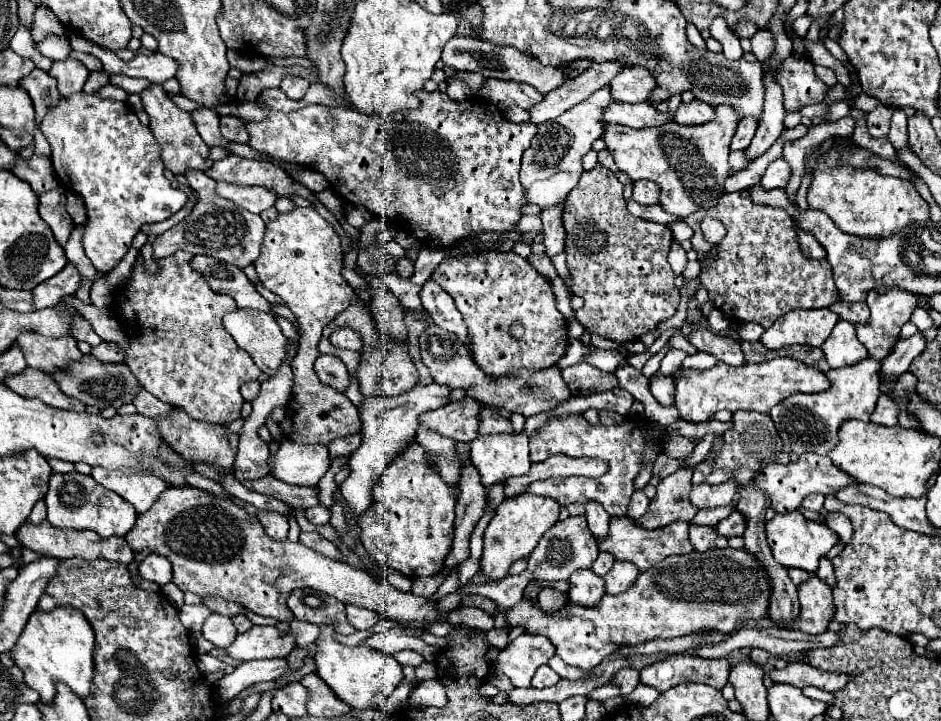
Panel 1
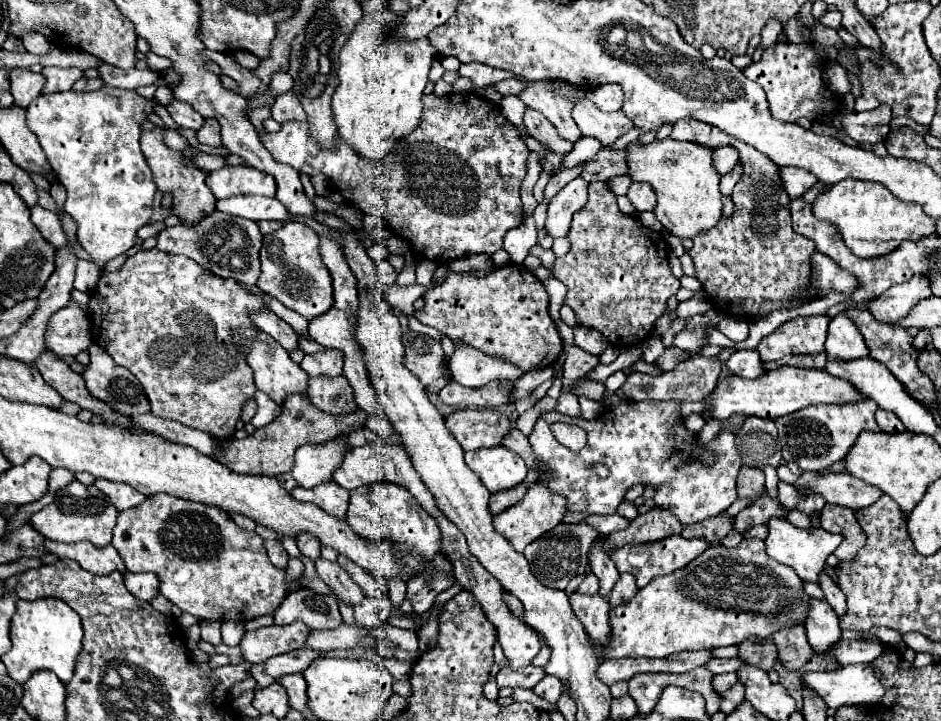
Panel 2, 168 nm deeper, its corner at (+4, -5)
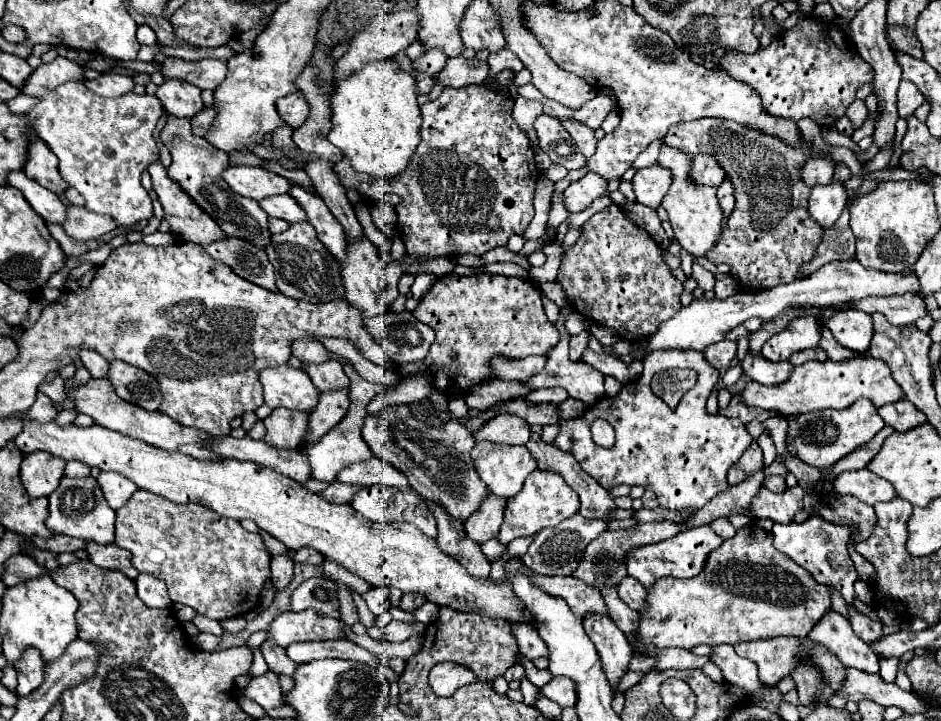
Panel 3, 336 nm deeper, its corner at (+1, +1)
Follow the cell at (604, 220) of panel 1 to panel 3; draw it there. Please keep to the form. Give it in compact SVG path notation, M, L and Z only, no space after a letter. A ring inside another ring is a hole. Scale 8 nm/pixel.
M610 204L582 226L582 236L564 254L558 282L564 286L568 302L574 306L574 310L598 324L616 330L616 334L628 342L640 342L646 336L652 336L660 322L668 320L682 308L680 294L684 286L670 274L670 268L660 256L660 246L644 228L630 222L618 204Z

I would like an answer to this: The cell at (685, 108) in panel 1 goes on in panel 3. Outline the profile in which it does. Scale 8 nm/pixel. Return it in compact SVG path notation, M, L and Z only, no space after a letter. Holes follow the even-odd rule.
M710 118L674 124L664 144L680 148L690 156L714 154L734 186L736 208L718 244L708 252L708 260L714 264L730 264L742 288L762 290L796 280L798 268L812 260L822 238L820 224L808 216L810 188L800 176L800 166L806 164L804 152L780 144L774 136L764 136L764 132L740 128L732 120Z

